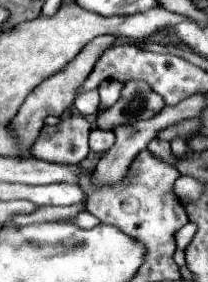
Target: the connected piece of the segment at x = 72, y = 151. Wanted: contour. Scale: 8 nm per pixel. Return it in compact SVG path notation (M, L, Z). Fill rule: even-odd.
M65 117L57 125L45 125L31 147L31 155L45 161L81 163L87 153L91 125L85 117Z

